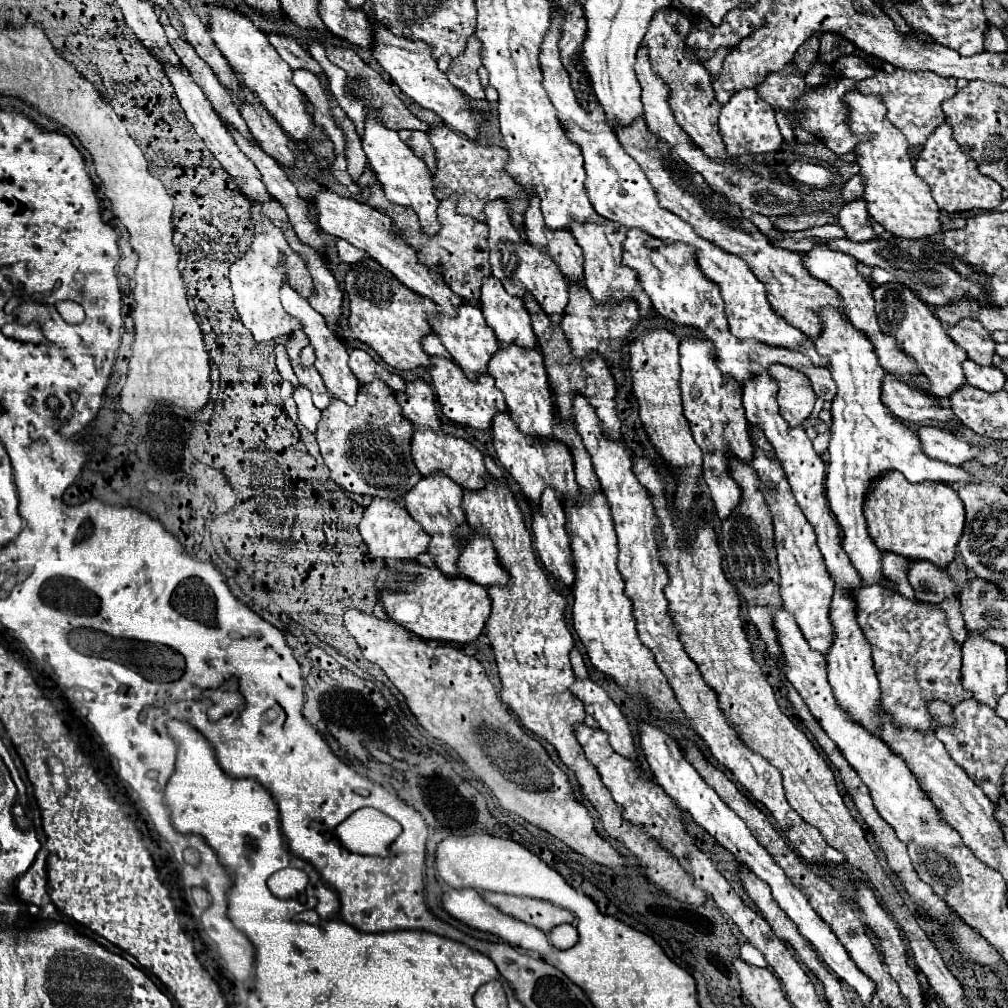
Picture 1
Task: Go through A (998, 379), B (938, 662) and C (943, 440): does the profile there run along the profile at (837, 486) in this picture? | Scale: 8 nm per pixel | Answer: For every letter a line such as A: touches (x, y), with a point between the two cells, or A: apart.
A: apart
B: touches (872, 584)
C: touches (929, 455)

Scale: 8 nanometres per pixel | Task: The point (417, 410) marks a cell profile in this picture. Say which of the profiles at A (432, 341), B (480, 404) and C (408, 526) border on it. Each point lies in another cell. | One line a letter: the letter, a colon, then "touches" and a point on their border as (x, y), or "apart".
A: apart
B: touches (435, 397)
C: apart

